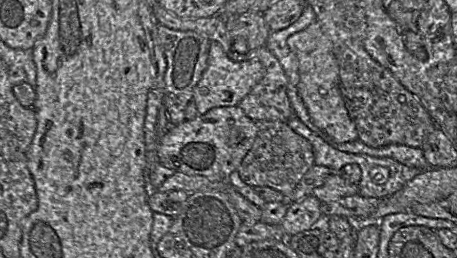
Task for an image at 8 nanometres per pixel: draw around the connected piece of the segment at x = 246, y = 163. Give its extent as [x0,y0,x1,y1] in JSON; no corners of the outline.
[237,121,315,201]

